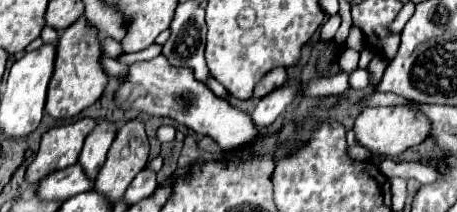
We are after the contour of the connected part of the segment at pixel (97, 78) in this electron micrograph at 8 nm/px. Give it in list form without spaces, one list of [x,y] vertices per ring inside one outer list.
[[[85,17],[77,19],[69,29],[63,31],[57,43],[53,79],[49,83],[49,95],[45,105],[47,115],[51,115],[53,119],[75,117],[77,113],[81,113],[101,97],[107,85],[107,75],[99,65],[99,55],[101,55],[101,47],[99,47],[97,31],[87,23]]]

